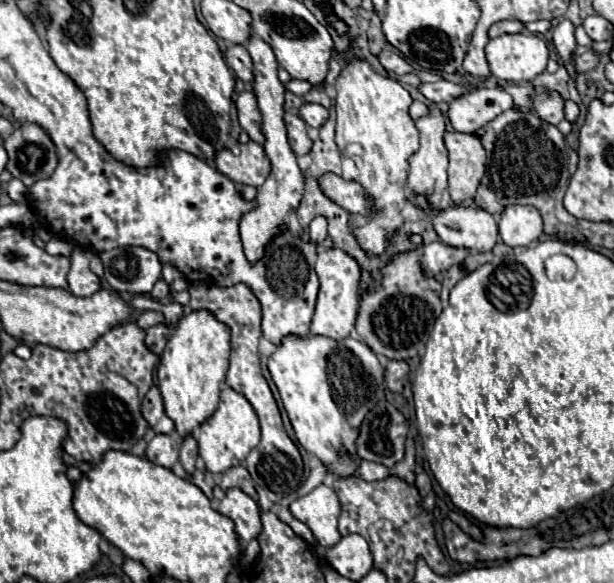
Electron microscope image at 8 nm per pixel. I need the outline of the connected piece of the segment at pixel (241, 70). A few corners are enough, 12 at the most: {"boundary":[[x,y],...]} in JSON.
{"boundary":[[231,45],[225,59],[243,83],[253,83],[253,61],[243,45]]}

